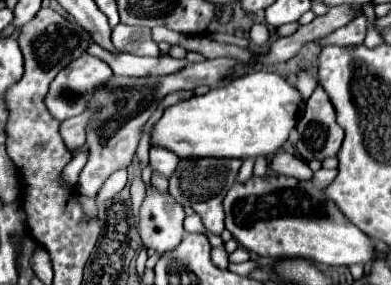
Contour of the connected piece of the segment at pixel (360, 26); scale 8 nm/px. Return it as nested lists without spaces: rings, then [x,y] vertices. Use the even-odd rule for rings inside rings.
[[[358,16],[354,18],[350,24],[342,26],[340,30],[334,30],[332,34],[316,40],[318,46],[354,46],[354,44],[362,44],[366,36],[366,16]]]

